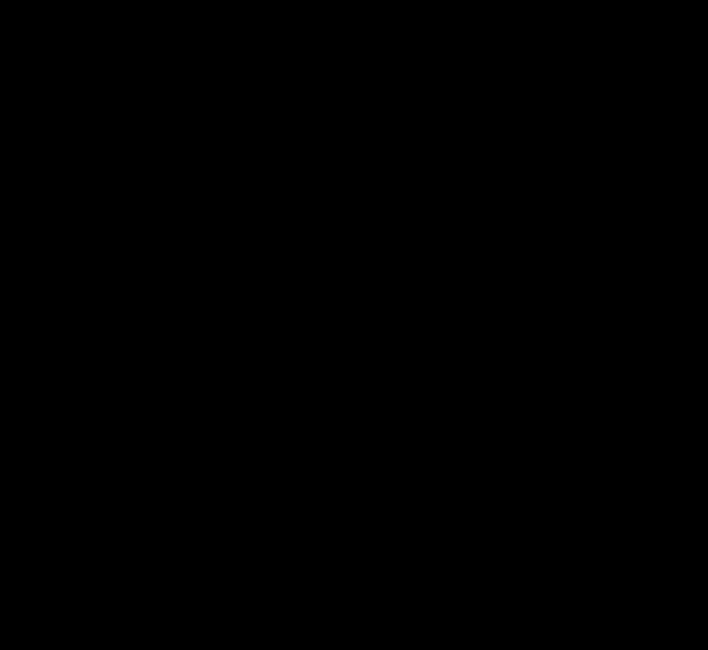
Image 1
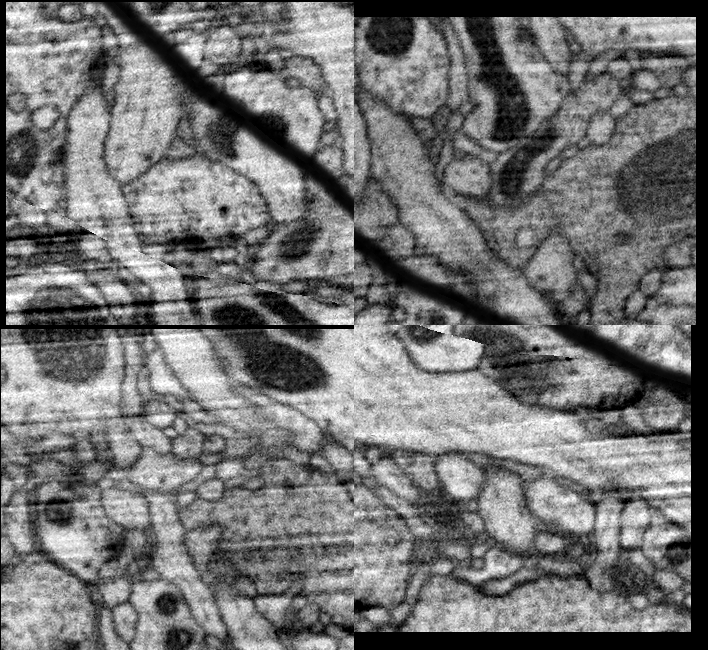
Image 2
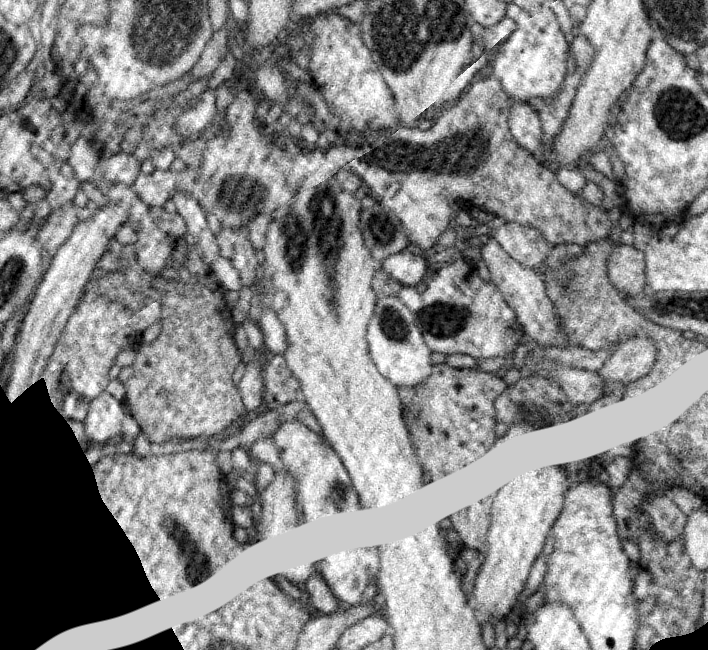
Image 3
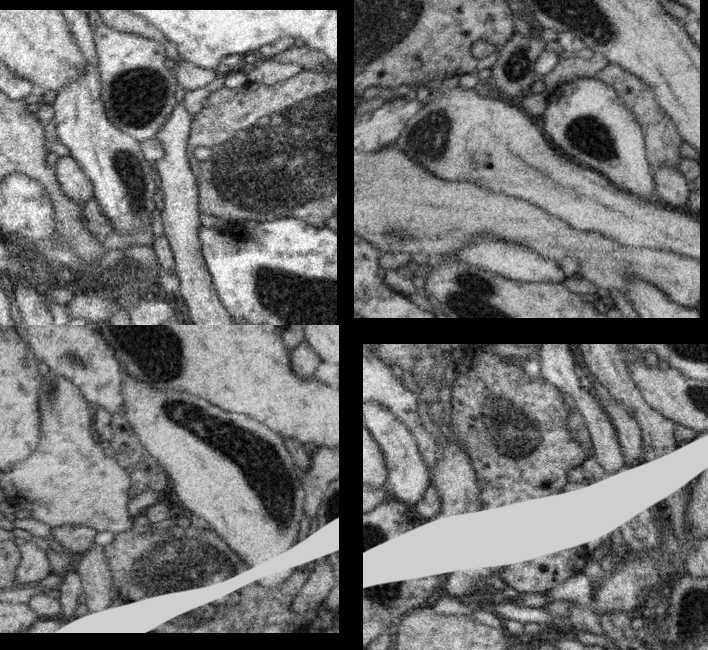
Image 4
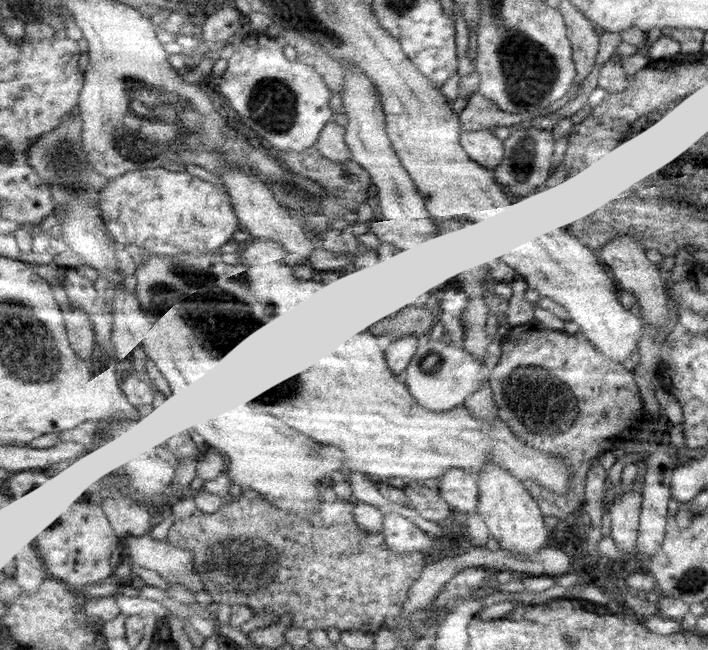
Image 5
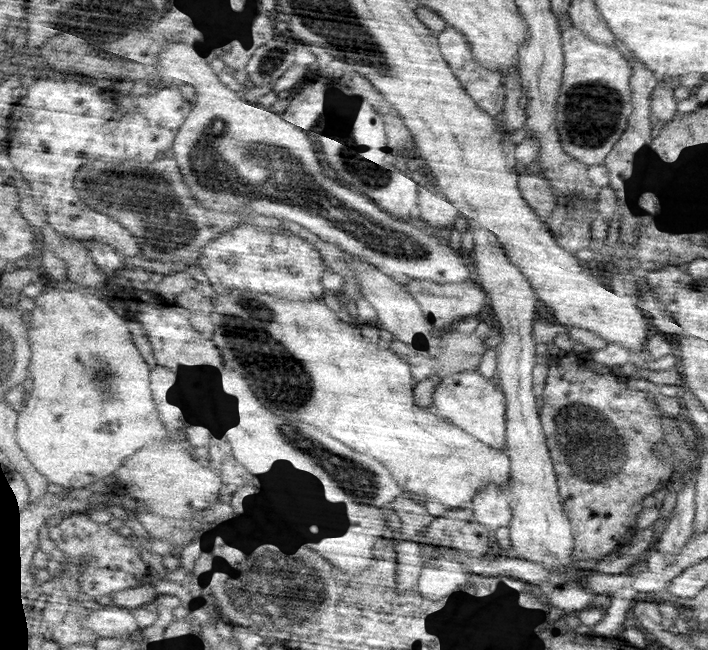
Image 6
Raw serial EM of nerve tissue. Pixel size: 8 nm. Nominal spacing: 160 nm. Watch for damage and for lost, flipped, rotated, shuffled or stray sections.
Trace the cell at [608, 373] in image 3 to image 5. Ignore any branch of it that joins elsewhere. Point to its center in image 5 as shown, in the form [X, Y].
[629, 262]

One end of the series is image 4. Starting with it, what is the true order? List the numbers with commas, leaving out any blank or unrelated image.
4, 6, 5, 2, 3

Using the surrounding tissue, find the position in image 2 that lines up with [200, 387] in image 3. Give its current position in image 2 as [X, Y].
[373, 535]

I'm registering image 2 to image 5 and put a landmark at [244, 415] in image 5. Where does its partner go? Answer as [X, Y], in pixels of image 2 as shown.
[245, 396]

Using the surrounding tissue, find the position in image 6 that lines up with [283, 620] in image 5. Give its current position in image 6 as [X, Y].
[319, 649]

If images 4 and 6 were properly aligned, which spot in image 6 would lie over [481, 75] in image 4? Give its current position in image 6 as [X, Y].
[231, 76]

